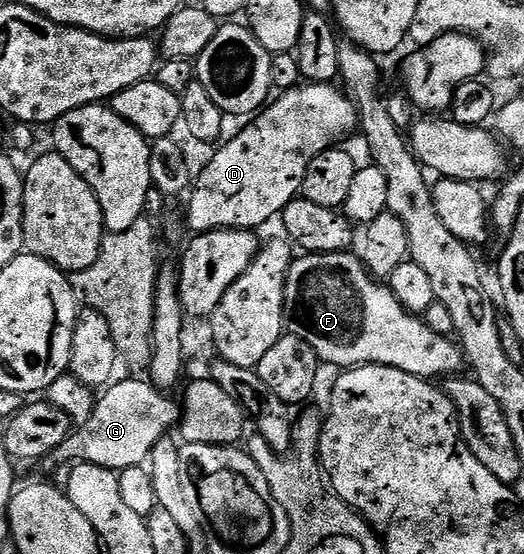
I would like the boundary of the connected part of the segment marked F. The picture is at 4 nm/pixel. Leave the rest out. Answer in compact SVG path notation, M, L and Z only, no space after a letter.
M352 251L304 253L293 260L284 288L287 332L310 343L321 362L340 365L341 370L355 369L358 365L385 365L425 379L459 374L456 372L466 365L464 351L459 344L451 336L443 337L430 331L430 327L419 316L407 313L387 284L373 277L363 260L354 254Z

